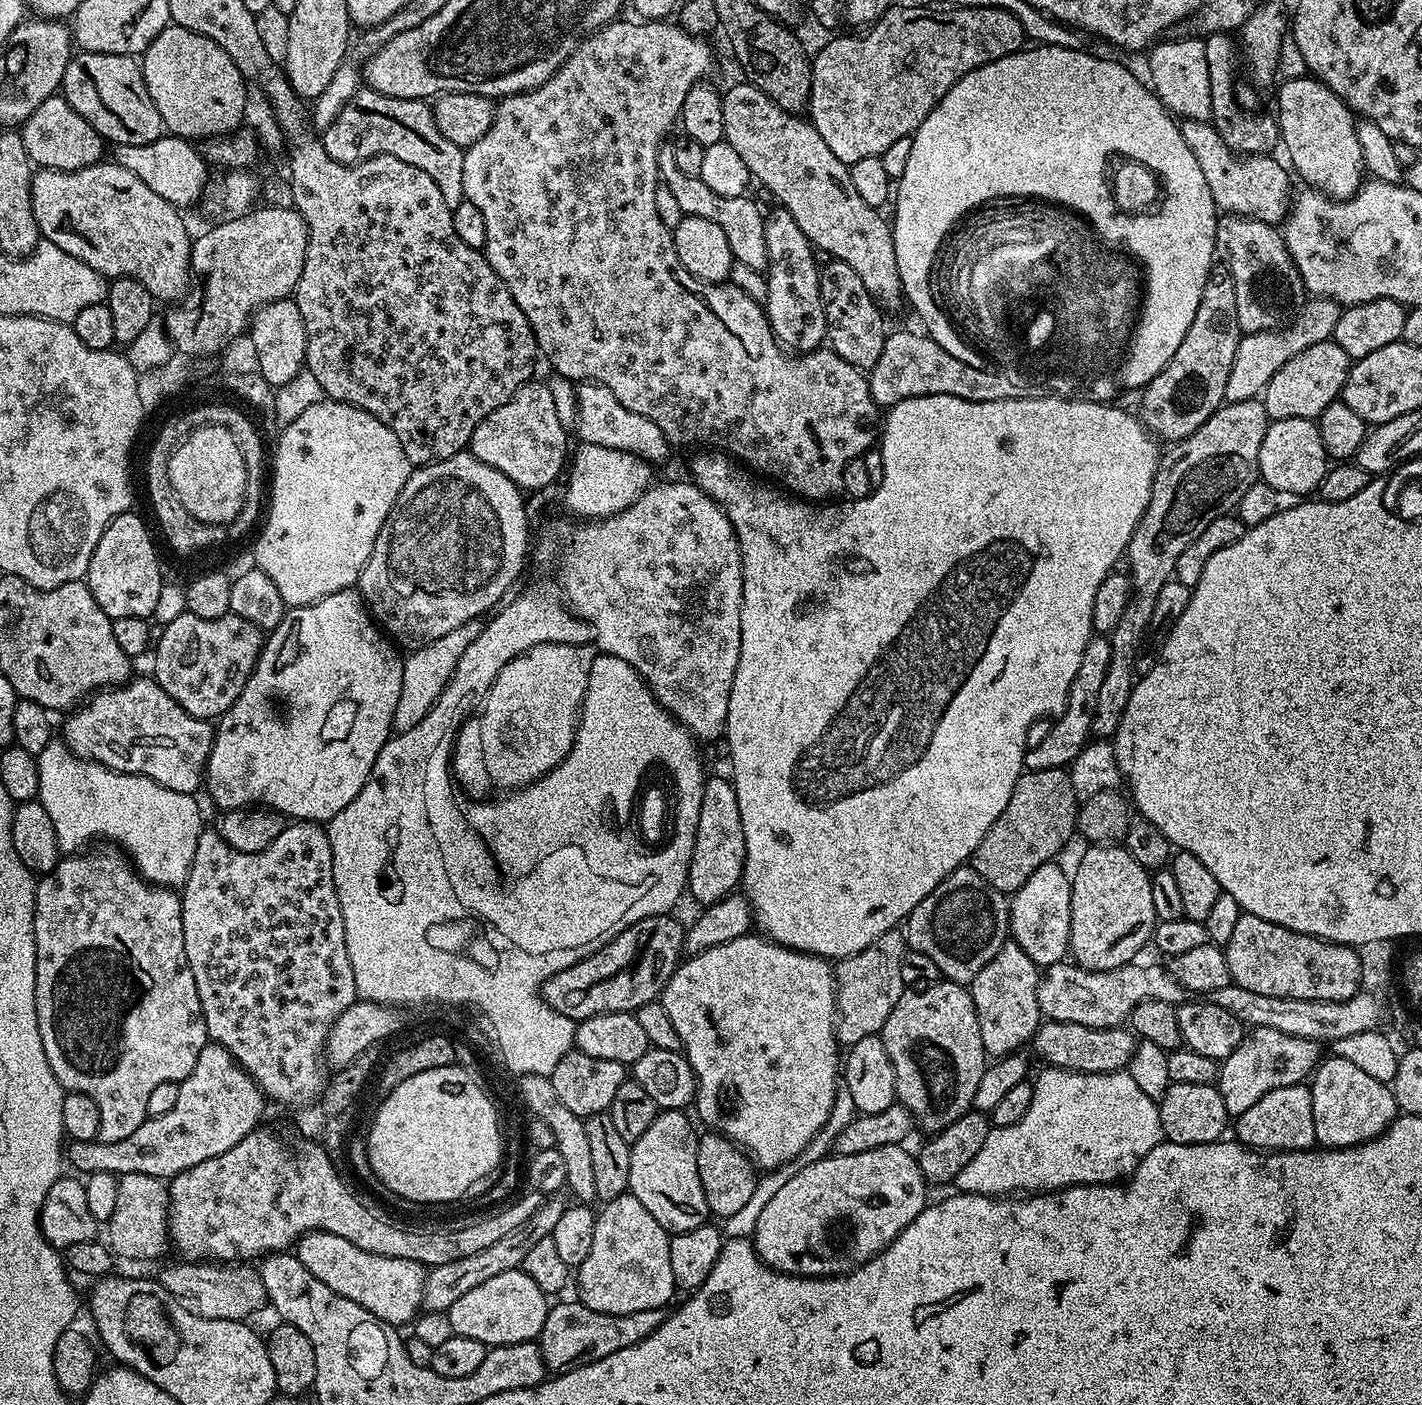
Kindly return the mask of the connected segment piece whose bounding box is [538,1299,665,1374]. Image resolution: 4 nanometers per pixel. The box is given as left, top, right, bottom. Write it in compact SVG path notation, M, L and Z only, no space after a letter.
M572 1300L565 1304L553 1303L549 1307L546 1322L538 1337L544 1367L552 1374L569 1372L583 1364L606 1358L606 1354L618 1354L618 1350L626 1350L626 1346L642 1342L642 1338L649 1336L665 1317L665 1313L658 1308L638 1310L634 1314L621 1316L602 1314L598 1310L590 1310L590 1306Z

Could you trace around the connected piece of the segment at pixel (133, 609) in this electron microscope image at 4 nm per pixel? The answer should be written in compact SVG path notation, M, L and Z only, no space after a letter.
M129 510L118 514L118 518L106 526L102 538L98 538L98 546L94 546L86 577L88 589L94 594L98 606L102 606L104 613L113 620L151 617L158 594L166 583L165 577L160 577L160 560L156 557L152 532L144 525L143 518L134 513Z

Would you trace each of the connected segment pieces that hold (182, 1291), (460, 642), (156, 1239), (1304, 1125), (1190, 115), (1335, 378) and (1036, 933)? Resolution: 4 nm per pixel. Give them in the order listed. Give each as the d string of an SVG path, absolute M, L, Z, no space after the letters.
M179 1262L164 1268L158 1273L160 1285L182 1306L207 1320L247 1321L260 1307L268 1304L268 1294L259 1271L247 1263L225 1266L220 1262Z
M479 619L471 620L458 626L458 630L450 630L450 634L442 634L442 638L434 638L434 642L409 651L403 657L402 694L398 694L398 706L394 706L394 718L392 719L396 732L405 732L410 730L410 726L418 726L418 722L422 722L422 718L430 714L442 690L446 690L458 666L458 660L466 651L466 646L470 646L470 642L478 638L481 627Z
M126 1174L119 1177L118 1200L114 1214L106 1224L112 1231L110 1247L117 1257L124 1260L152 1260L169 1247L168 1238L168 1189L165 1181L150 1174Z
M1301 1082L1294 1086L1282 1086L1282 1090L1270 1090L1266 1098L1258 1098L1246 1114L1235 1117L1235 1139L1250 1148L1265 1152L1306 1152L1316 1144L1314 1134L1314 1102L1312 1089Z
M1182 36L1180 40L1166 41L1155 43L1147 53L1149 85L1165 108L1175 117L1192 121L1209 121L1212 107L1204 40L1201 37Z
M1333 339L1317 342L1300 354L1295 354L1270 378L1262 391L1264 409L1269 421L1282 418L1306 418L1316 420L1326 406L1341 399L1348 377L1350 361L1346 350Z
M1056 862L1038 866L1038 870L1034 870L1034 874L1030 874L1030 878L1026 878L1024 885L1017 892L1011 893L1008 906L1008 930L1011 939L1022 946L1022 950L1026 950L1026 954L1030 954L1030 958L1036 963L1036 967L1041 970L1047 970L1050 966L1061 963L1069 955L1071 893L1072 881L1069 873L1067 871L1064 873L1056 865Z

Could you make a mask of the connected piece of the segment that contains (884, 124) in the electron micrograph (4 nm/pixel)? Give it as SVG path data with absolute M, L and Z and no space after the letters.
M892 6L865 32L868 33L861 40L856 36L840 36L837 40L830 41L817 56L813 55L811 57L812 81L810 82L810 94L808 95L806 105L806 116L814 126L814 130L818 130L818 134L822 134L822 139L825 140L826 146L830 146L830 151L842 163L847 165L858 162L858 158L880 157L886 150L890 150L891 144L898 142L898 138L911 136L915 132L916 127L930 114L930 110L934 110L936 103L966 73L973 72L974 69L981 68L983 64L989 64L998 58L1006 58L1010 54L1019 52L1026 44L1022 22L1018 22L1018 18L1014 18L1014 14L1010 14L1006 10L998 10L997 8L942 8L939 6L935 8L921 8L919 6L913 6L913 8L896 8L896 6Z

